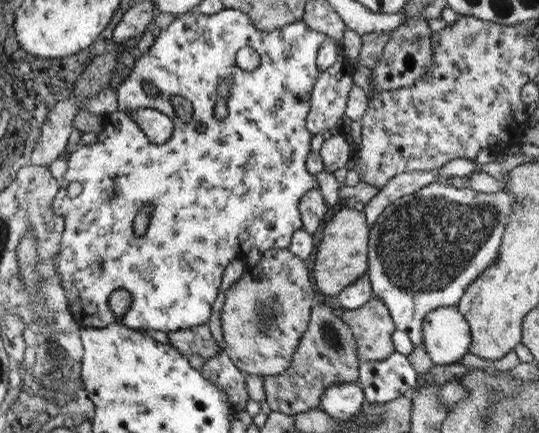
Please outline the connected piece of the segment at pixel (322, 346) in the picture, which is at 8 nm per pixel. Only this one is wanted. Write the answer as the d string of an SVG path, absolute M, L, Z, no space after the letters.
M315 303L311 309L311 319L305 335L299 341L297 351L293 353L293 363L281 377L265 377L263 389L267 393L265 401L271 409L271 413L281 415L297 415L305 411L321 409L325 391L329 387L337 387L343 383L359 385L359 343L355 339L353 329L343 321L337 309L331 309L323 303Z

